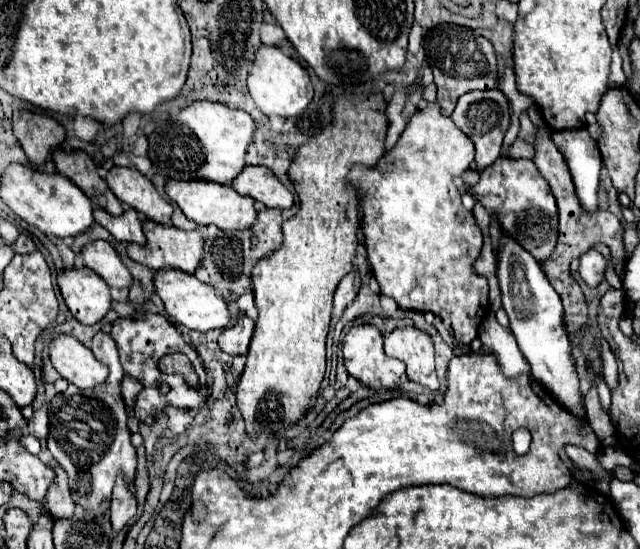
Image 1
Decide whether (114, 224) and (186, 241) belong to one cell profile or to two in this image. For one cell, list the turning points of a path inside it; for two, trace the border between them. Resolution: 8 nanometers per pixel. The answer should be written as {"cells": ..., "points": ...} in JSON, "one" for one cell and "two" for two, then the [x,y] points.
{"cells":"two","points":[[128,243],[136,243],[140,246],[143,246],[145,245],[145,243],[147,243],[146,235],[142,230],[143,218]]}

